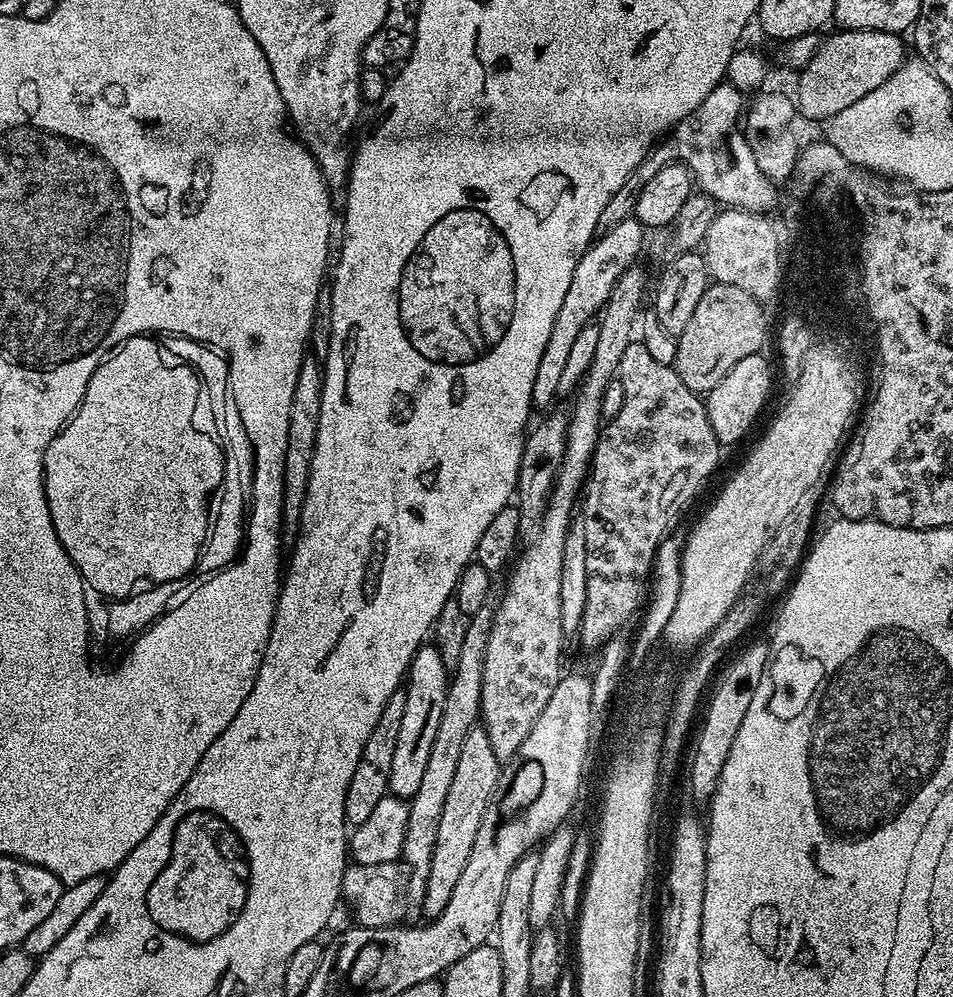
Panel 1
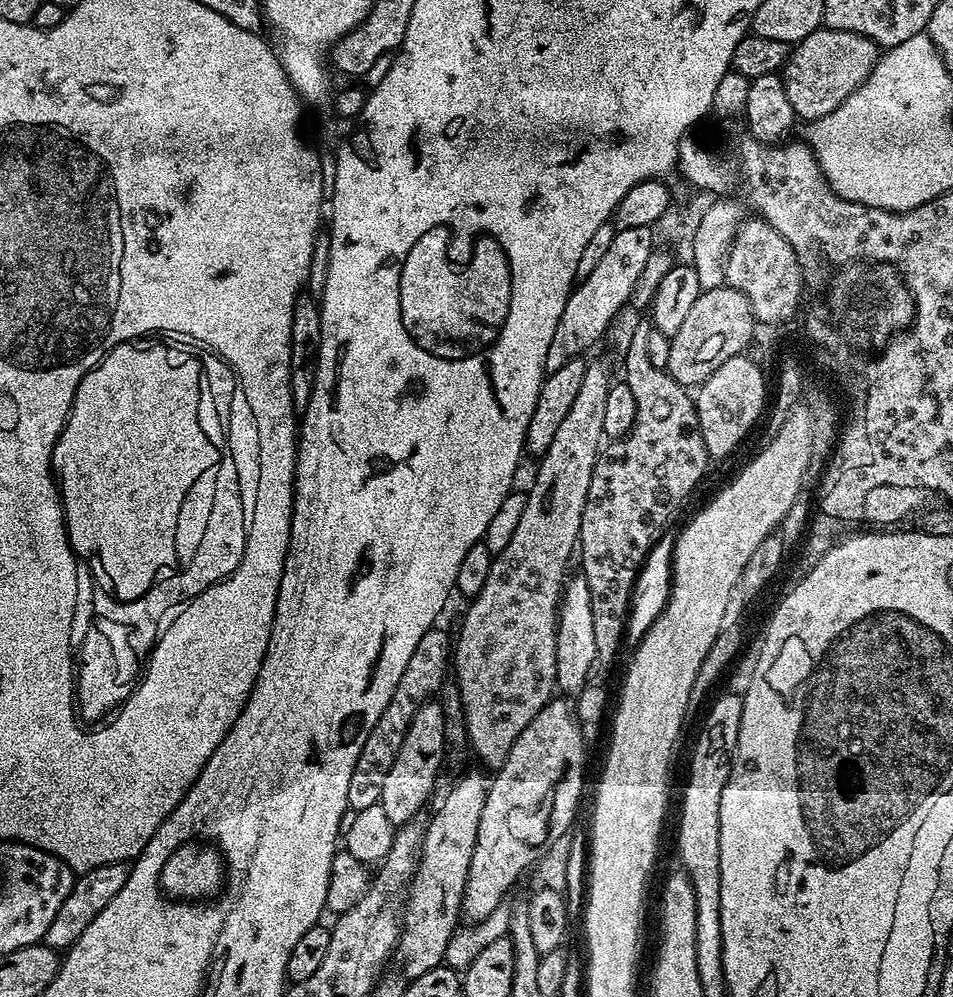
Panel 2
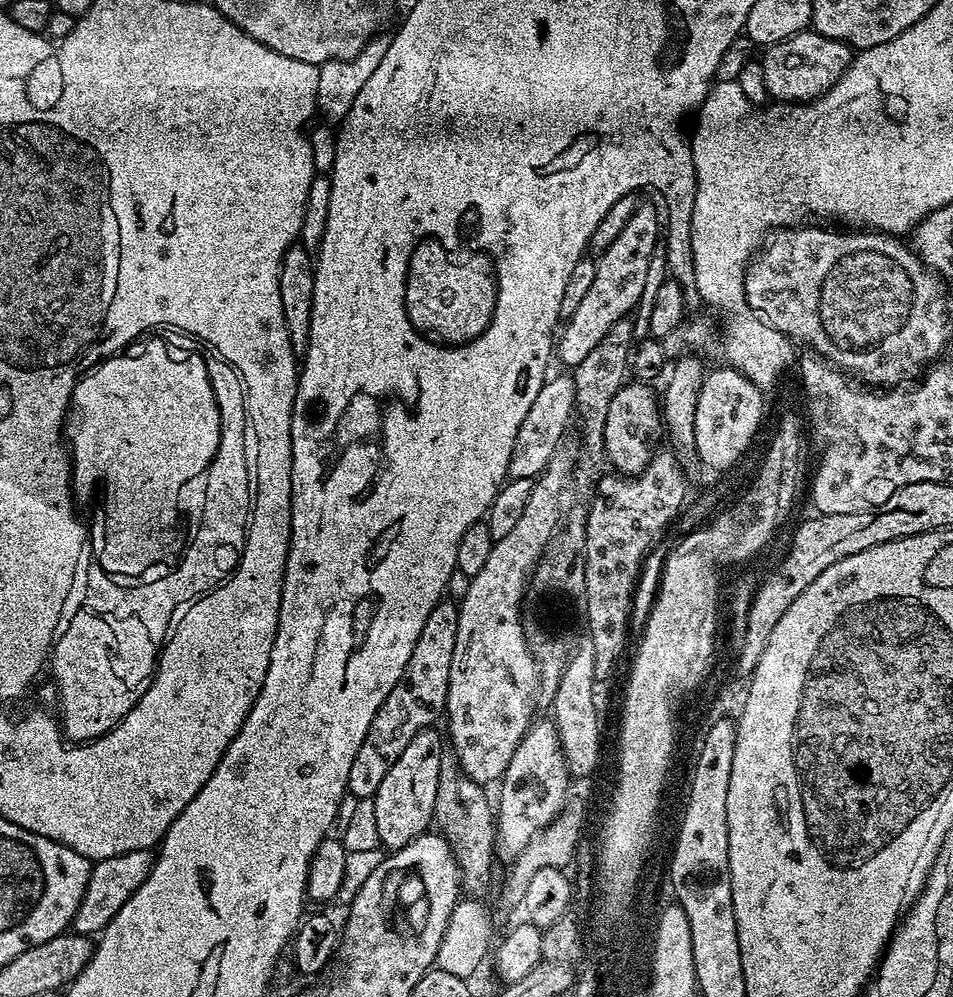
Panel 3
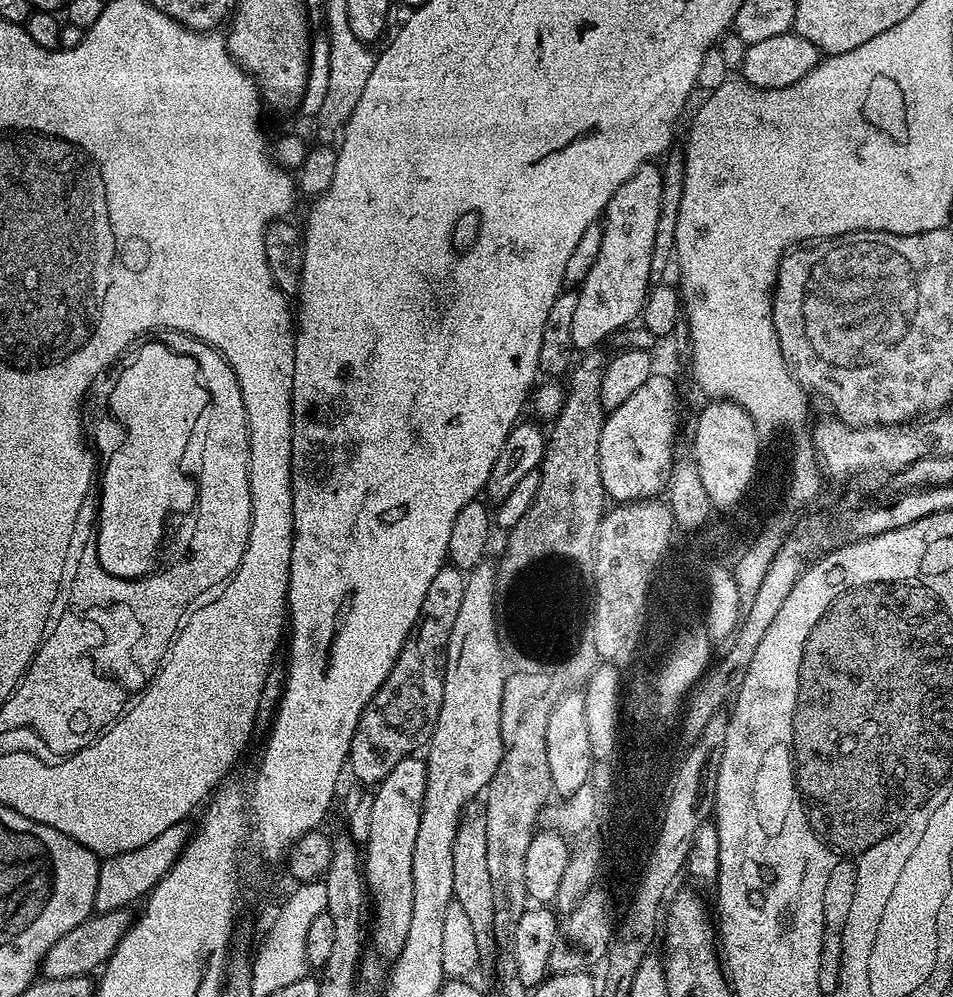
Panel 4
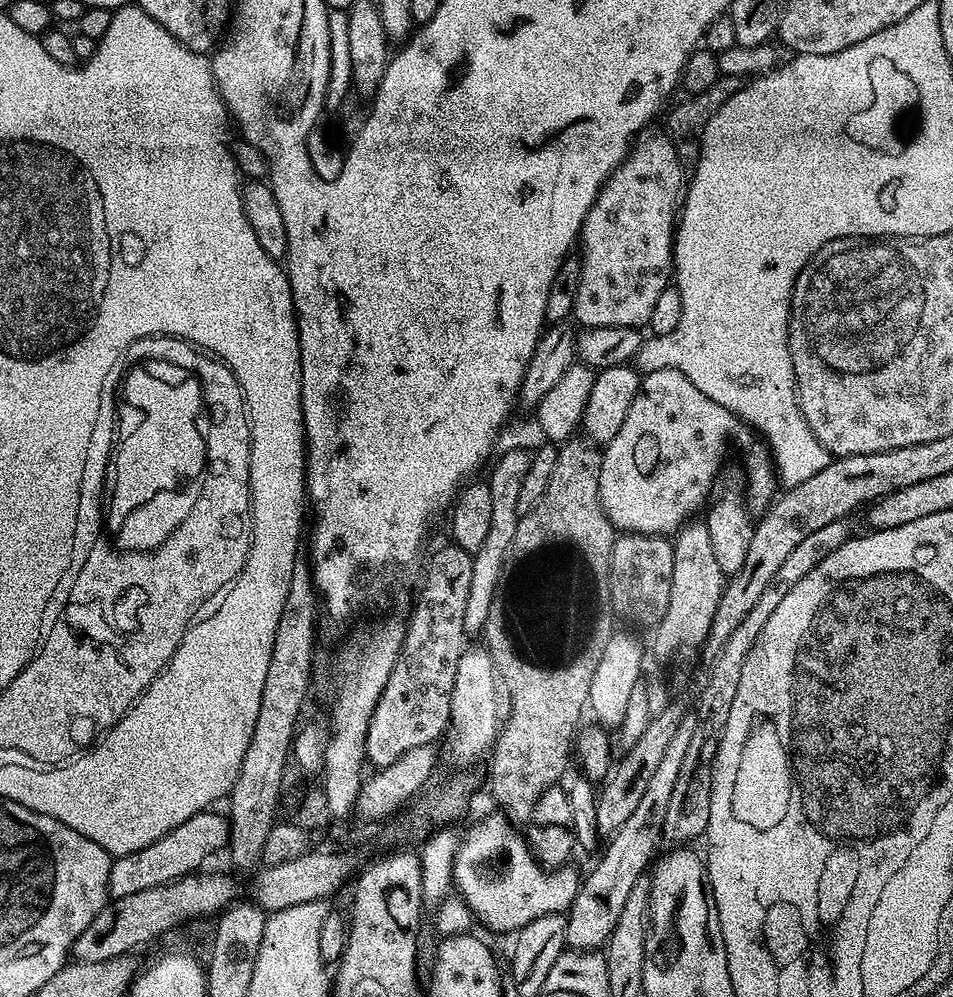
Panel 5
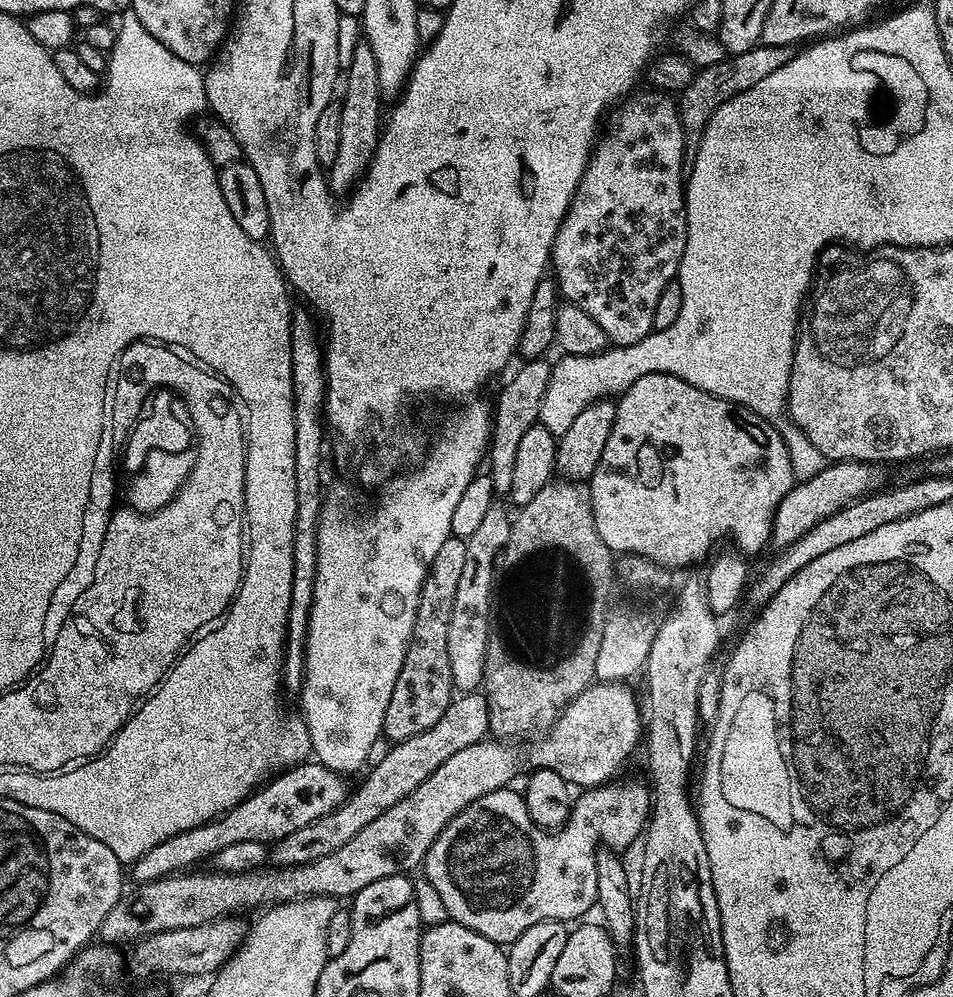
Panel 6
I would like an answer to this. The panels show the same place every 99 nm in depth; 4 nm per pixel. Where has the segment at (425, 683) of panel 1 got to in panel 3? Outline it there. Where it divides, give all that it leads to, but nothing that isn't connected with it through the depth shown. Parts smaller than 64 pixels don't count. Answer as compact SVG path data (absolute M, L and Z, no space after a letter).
M435 727L427 728L410 741L410 746L402 750L398 762L390 766L386 778L382 778L382 786L378 786L376 795L371 797L378 838L385 849L388 847L388 850L395 850L406 846L423 832L429 831L433 823L439 760L446 751L445 745L440 745L440 736L436 731Z

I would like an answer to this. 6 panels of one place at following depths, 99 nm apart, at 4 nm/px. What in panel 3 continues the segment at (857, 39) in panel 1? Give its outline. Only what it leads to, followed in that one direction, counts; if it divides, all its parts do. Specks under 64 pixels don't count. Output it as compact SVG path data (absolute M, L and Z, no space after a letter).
M805 30L763 52L768 96L779 103L807 103L825 94L851 64L852 50L840 40L826 38L815 30Z

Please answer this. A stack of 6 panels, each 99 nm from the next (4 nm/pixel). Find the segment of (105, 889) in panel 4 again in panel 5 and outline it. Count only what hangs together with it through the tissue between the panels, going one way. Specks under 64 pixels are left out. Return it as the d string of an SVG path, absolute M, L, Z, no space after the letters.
M216 810L194 814L194 818L186 818L182 826L174 826L174 830L158 838L158 842L150 842L150 846L142 846L142 850L134 850L134 854L115 857L110 866L109 897L126 898L126 894L138 894L138 890L150 890L159 884L191 876L203 869L204 860L210 859L229 840L230 820L227 815L219 816Z

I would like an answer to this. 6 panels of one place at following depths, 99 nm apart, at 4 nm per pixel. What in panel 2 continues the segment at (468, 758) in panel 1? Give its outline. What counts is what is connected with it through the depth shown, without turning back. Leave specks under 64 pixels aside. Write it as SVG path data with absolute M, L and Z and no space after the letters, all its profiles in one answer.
M468 772L458 777L456 785L437 806L436 813L428 816L420 861L412 885L408 887L408 901L404 904L404 924L400 928L400 939L404 944L396 943L394 951L394 970L406 981L444 964L446 946L461 923L470 858L474 854L478 822L482 818L482 806L488 797L490 783L489 777L480 772Z

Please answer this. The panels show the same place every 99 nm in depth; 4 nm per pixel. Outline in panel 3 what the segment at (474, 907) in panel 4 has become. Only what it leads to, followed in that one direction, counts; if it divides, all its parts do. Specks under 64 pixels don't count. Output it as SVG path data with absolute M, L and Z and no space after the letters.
M446 750L441 754L433 823L450 838L459 864L461 887L472 896L484 894L482 892L492 878L492 866L496 859L495 807L487 792L483 785L465 775L452 751Z

